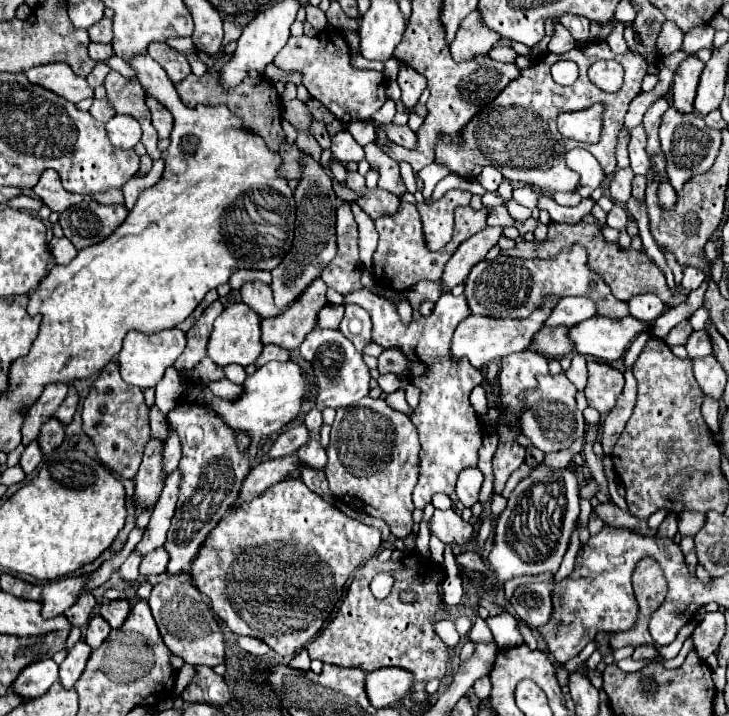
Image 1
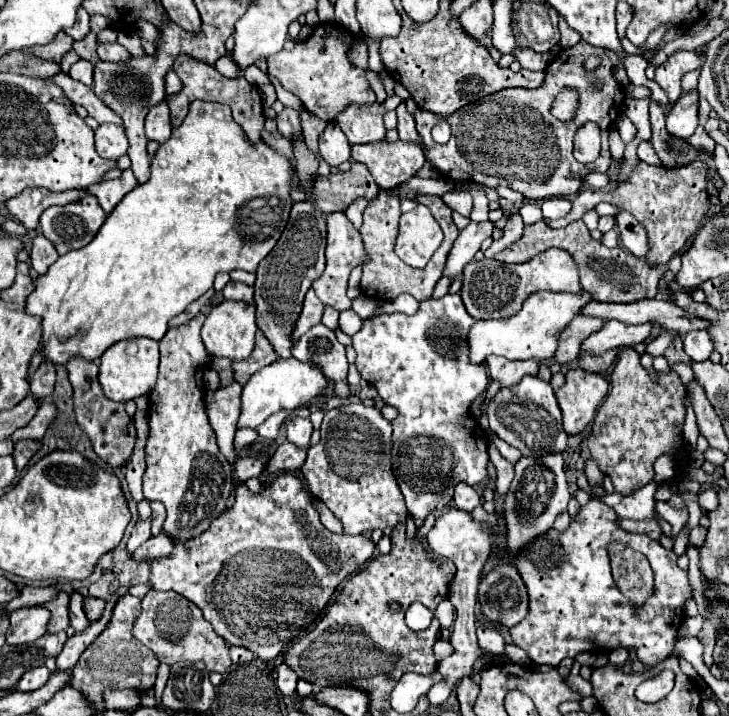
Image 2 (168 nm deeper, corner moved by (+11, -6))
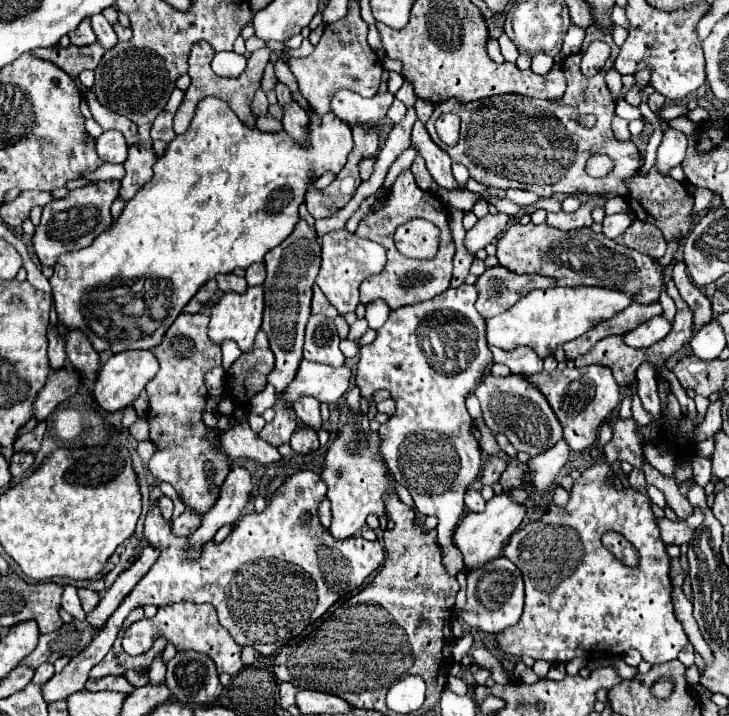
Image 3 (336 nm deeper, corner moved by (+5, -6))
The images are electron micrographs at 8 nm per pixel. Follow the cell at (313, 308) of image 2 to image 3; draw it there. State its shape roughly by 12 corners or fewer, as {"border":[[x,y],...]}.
{"border":[[313,286],[311,312],[338,317],[338,311],[330,307],[326,295]]}

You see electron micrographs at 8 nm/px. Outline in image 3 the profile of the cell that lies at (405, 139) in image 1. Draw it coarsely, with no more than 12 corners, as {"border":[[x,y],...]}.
{"border":[[338,91],[332,111],[350,127],[386,117],[392,93],[364,99],[354,91]]}

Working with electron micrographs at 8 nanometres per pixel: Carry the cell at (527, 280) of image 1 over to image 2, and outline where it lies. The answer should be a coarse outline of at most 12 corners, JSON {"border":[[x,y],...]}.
{"border":[[560,249],[524,265],[464,267],[462,301],[474,319],[514,315],[536,291],[580,293]]}

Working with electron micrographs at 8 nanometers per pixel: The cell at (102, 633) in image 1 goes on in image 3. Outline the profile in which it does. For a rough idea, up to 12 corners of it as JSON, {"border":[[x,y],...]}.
{"border":[[64,585],[62,609],[74,619],[84,621],[78,589]]}

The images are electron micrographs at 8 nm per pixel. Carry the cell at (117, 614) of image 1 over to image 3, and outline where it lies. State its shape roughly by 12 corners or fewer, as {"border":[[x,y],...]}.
{"border":[[78,589],[82,609],[94,611],[100,595],[92,589]]}

